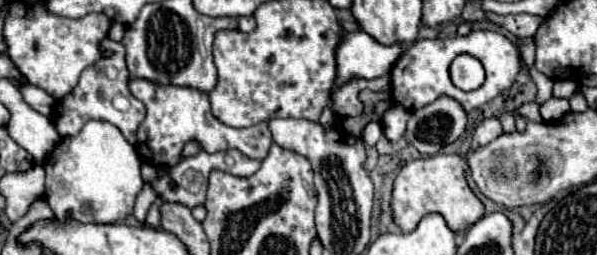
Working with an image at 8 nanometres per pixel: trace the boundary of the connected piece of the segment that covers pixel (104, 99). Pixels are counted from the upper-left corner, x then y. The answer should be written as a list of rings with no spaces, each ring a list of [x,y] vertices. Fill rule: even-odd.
[[[105,37],[101,49],[103,49],[103,53],[111,53],[111,57],[101,57],[95,65],[89,65],[83,71],[83,75],[79,79],[79,85],[65,99],[57,101],[55,111],[53,111],[51,117],[53,117],[53,121],[57,125],[57,131],[59,131],[61,137],[73,137],[73,135],[79,133],[79,129],[87,121],[91,121],[91,119],[103,119],[103,121],[109,121],[111,125],[115,125],[123,133],[123,137],[131,145],[135,145],[135,141],[137,141],[135,133],[137,133],[139,123],[145,117],[145,105],[139,99],[135,99],[129,93],[129,89],[127,89],[127,83],[129,83],[127,77],[129,77],[129,73],[127,73],[127,65],[125,65],[125,49],[123,49],[123,45]],[[117,95],[129,99],[129,109],[127,111],[119,111],[113,105],[113,99]]]

